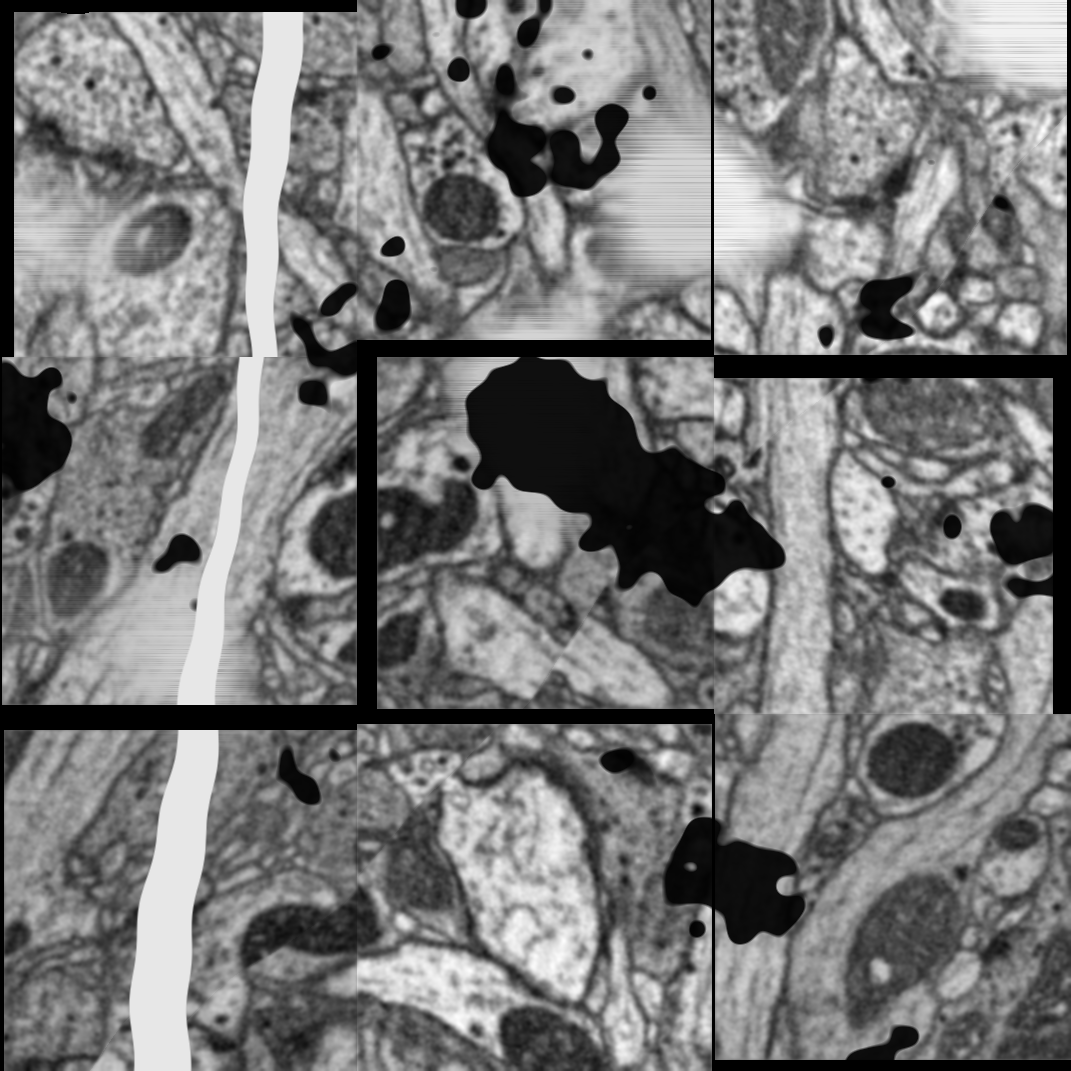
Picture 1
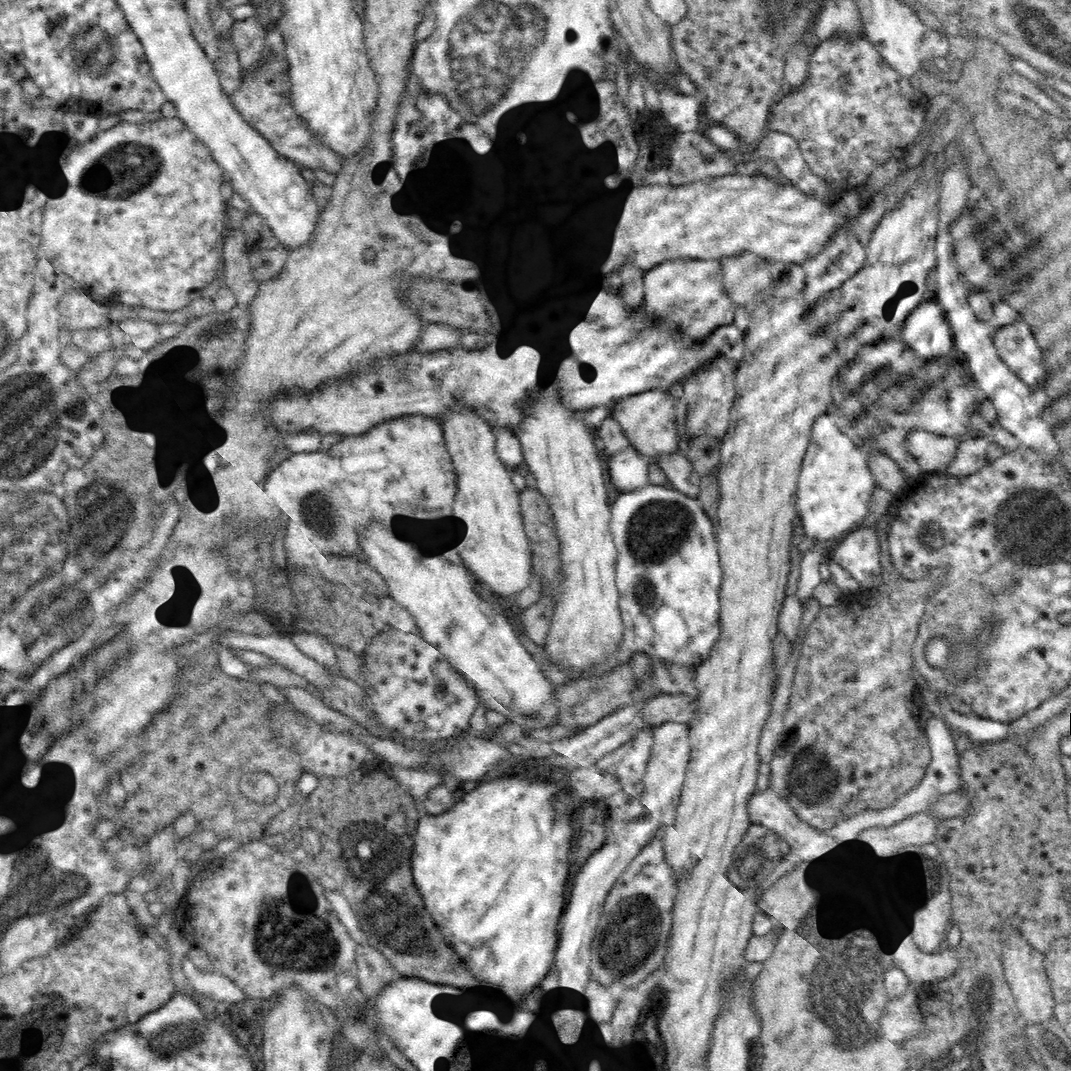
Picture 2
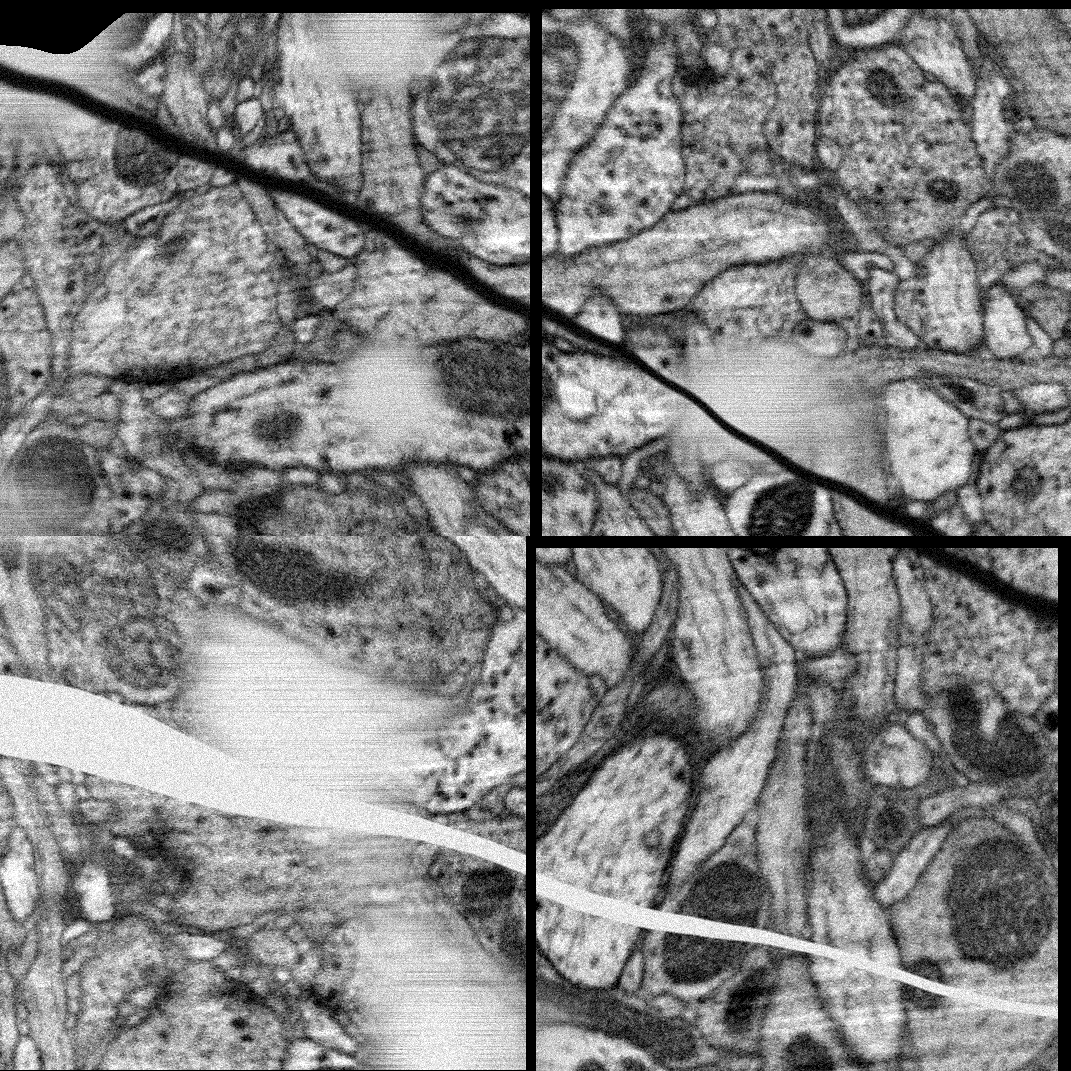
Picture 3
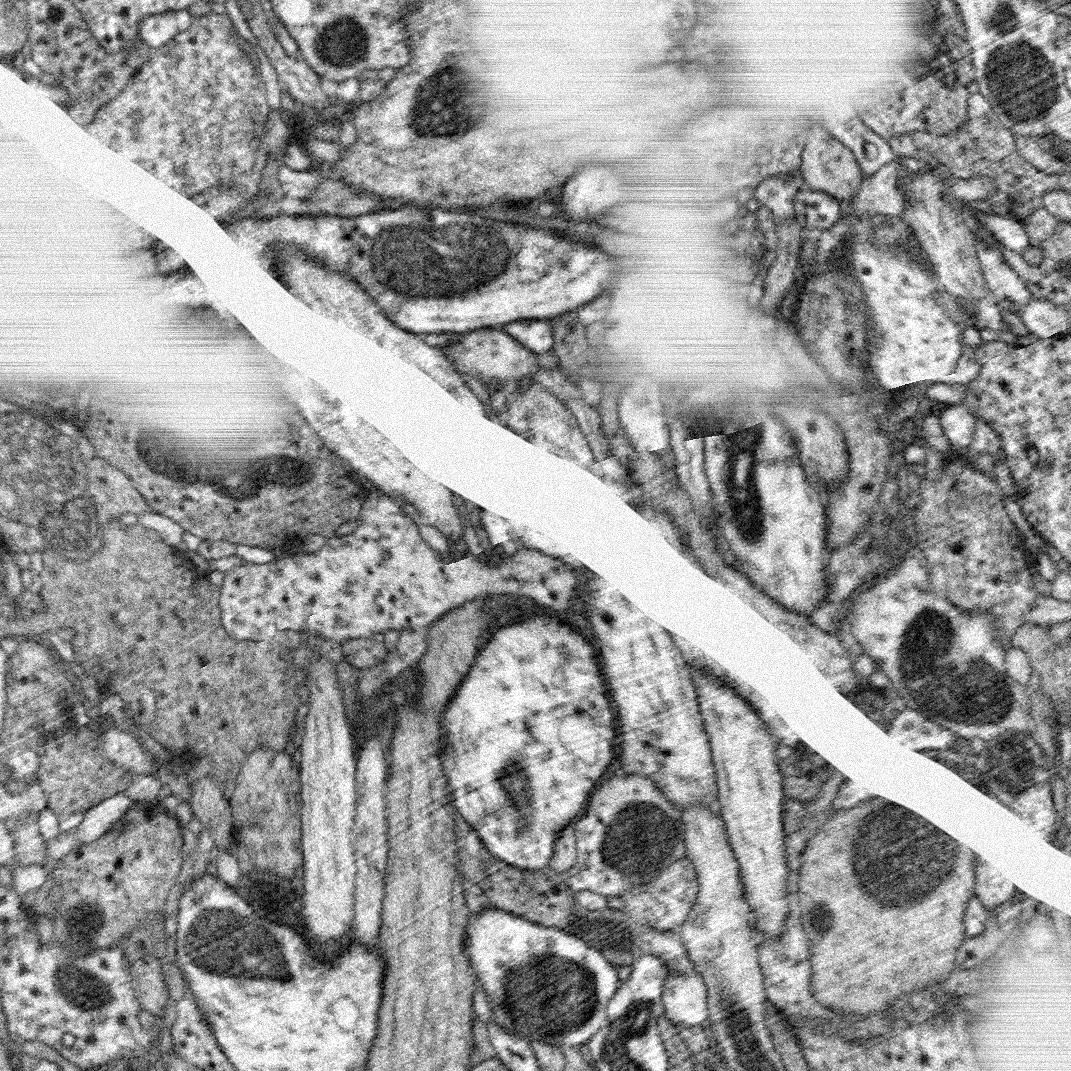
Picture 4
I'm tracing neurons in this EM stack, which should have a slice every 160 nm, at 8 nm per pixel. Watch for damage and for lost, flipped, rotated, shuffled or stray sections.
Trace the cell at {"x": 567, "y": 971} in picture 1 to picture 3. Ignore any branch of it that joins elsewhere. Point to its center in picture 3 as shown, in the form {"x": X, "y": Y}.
{"x": 586, "y": 867}

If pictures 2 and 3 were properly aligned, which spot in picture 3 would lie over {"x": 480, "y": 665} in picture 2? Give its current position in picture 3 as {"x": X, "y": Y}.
{"x": 616, "y": 686}

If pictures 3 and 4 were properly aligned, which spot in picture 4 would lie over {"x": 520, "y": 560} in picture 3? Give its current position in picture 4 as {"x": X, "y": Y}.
{"x": 396, "y": 467}

